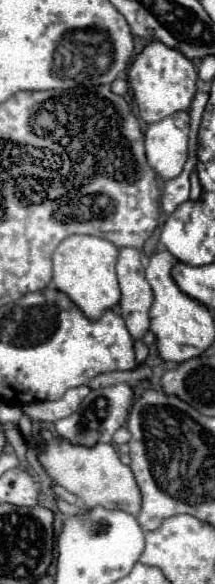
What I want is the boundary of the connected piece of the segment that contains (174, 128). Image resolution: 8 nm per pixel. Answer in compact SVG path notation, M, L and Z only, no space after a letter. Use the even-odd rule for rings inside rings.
M178 111L146 129L146 157L162 179L174 179L188 157L190 113Z

